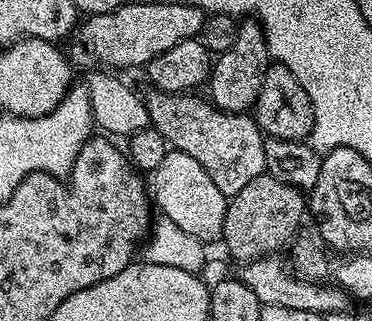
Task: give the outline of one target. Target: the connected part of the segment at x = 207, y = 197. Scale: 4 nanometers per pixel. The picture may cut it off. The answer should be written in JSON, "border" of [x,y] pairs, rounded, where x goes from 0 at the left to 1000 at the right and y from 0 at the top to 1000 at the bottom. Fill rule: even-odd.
{"border":[[[454,464],[441,498],[406,539],[403,598],[417,639],[430,642],[433,670],[481,704],[500,729],[513,729],[551,760],[583,751],[599,717],[602,673],[616,636],[613,617],[583,589],[538,505],[511,480],[478,464]]]}

